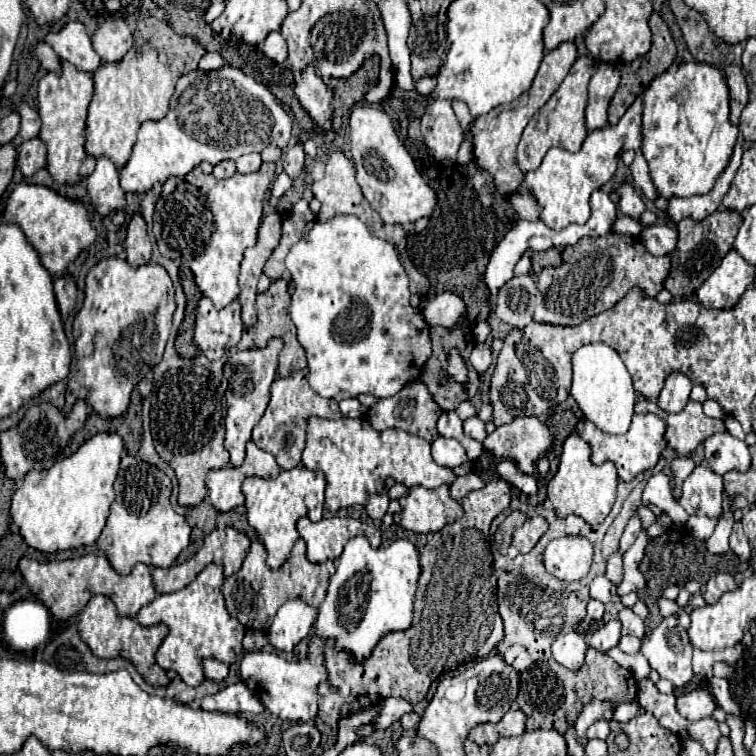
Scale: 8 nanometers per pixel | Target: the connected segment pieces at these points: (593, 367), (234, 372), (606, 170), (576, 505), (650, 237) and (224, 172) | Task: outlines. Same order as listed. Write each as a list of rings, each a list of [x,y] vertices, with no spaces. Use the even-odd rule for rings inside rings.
[[[591,343],[573,353],[571,397],[583,411],[585,419],[589,419],[603,433],[609,433],[609,435],[627,433],[633,417],[635,389],[631,383],[631,375],[625,369],[615,349],[607,347],[605,343]]]
[[[271,339],[265,349],[249,349],[249,351],[237,351],[227,363],[225,363],[225,377],[229,379],[227,389],[227,417],[225,417],[225,449],[231,455],[231,465],[239,467],[243,463],[245,455],[245,443],[251,441],[251,431],[263,417],[263,411],[267,409],[269,399],[269,387],[277,377],[277,357],[283,347],[281,339]]]
[[[639,95],[615,127],[609,125],[609,127],[591,131],[587,135],[581,151],[569,153],[565,149],[551,147],[547,151],[547,155],[543,157],[543,163],[539,165],[539,169],[525,173],[525,179],[521,181],[517,191],[519,193],[531,193],[537,199],[539,219],[547,227],[559,231],[571,223],[585,223],[589,219],[591,193],[613,177],[613,173],[617,169],[619,155],[623,151],[627,151],[627,149],[639,151],[639,145],[641,145],[641,111],[643,111],[643,99]]]
[[[569,435],[563,443],[563,451],[559,457],[559,469],[553,475],[553,479],[547,483],[547,497],[553,503],[555,515],[557,517],[567,517],[567,515],[579,515],[583,517],[589,525],[601,523],[613,503],[615,503],[615,489],[617,489],[617,471],[613,463],[603,463],[603,465],[593,465],[591,459],[591,449],[579,435]]]
[[[651,225],[645,227],[639,235],[647,251],[655,256],[667,255],[675,249],[677,243],[677,231],[667,225]]]
[[[225,159],[219,165],[215,165],[215,169],[213,169],[213,175],[215,177],[221,177],[221,179],[233,177],[235,173],[237,173],[237,167],[235,167],[235,161],[233,159]]]

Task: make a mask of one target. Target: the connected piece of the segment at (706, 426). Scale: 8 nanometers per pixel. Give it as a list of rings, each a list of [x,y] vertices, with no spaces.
[[[641,399],[635,405],[635,413],[655,413],[655,415],[659,415],[667,425],[665,441],[667,441],[669,447],[673,447],[673,451],[679,457],[693,453],[699,443],[703,443],[705,439],[709,439],[715,433],[725,431],[723,421],[707,417],[701,409],[701,403],[695,403],[695,401],[689,401],[687,407],[681,413],[667,415],[653,401]]]

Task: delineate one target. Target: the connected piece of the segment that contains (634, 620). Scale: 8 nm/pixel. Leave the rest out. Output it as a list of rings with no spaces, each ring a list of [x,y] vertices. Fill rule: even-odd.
[[[623,607],[615,617],[621,621],[621,635],[635,635],[635,637],[645,635],[643,619],[639,615],[635,615],[631,609]]]

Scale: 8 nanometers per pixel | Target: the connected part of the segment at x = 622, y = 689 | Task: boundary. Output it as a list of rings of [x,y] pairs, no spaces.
[[[587,649],[585,665],[579,671],[569,671],[561,667],[555,659],[537,661],[527,671],[519,673],[519,693],[517,705],[527,715],[527,731],[535,729],[555,729],[561,735],[573,727],[581,709],[591,703],[591,699],[611,701],[613,707],[633,701],[637,697],[637,679],[631,671],[617,665],[609,655],[595,649]]]

